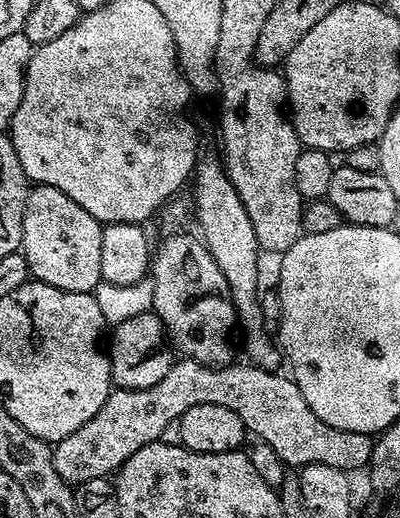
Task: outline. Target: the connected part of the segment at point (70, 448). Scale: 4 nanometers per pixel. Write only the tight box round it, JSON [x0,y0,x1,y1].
[53,360,374,484]

